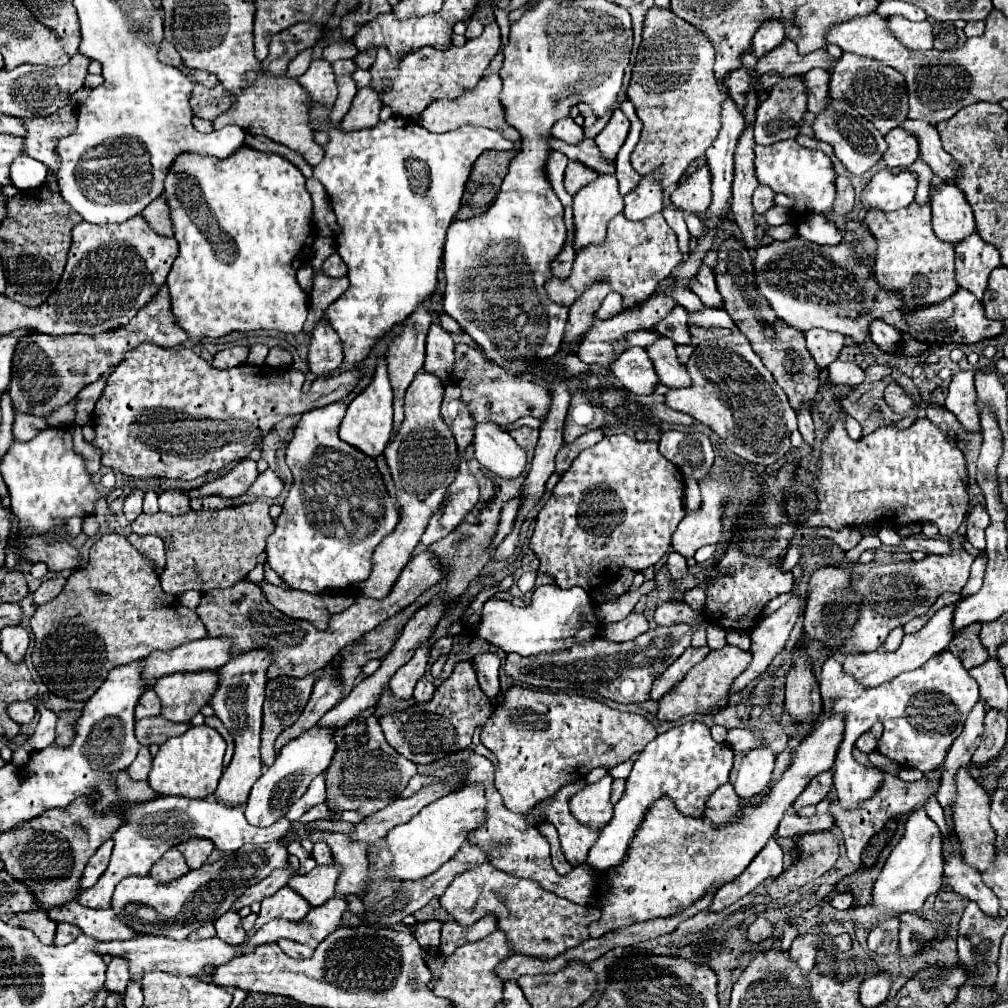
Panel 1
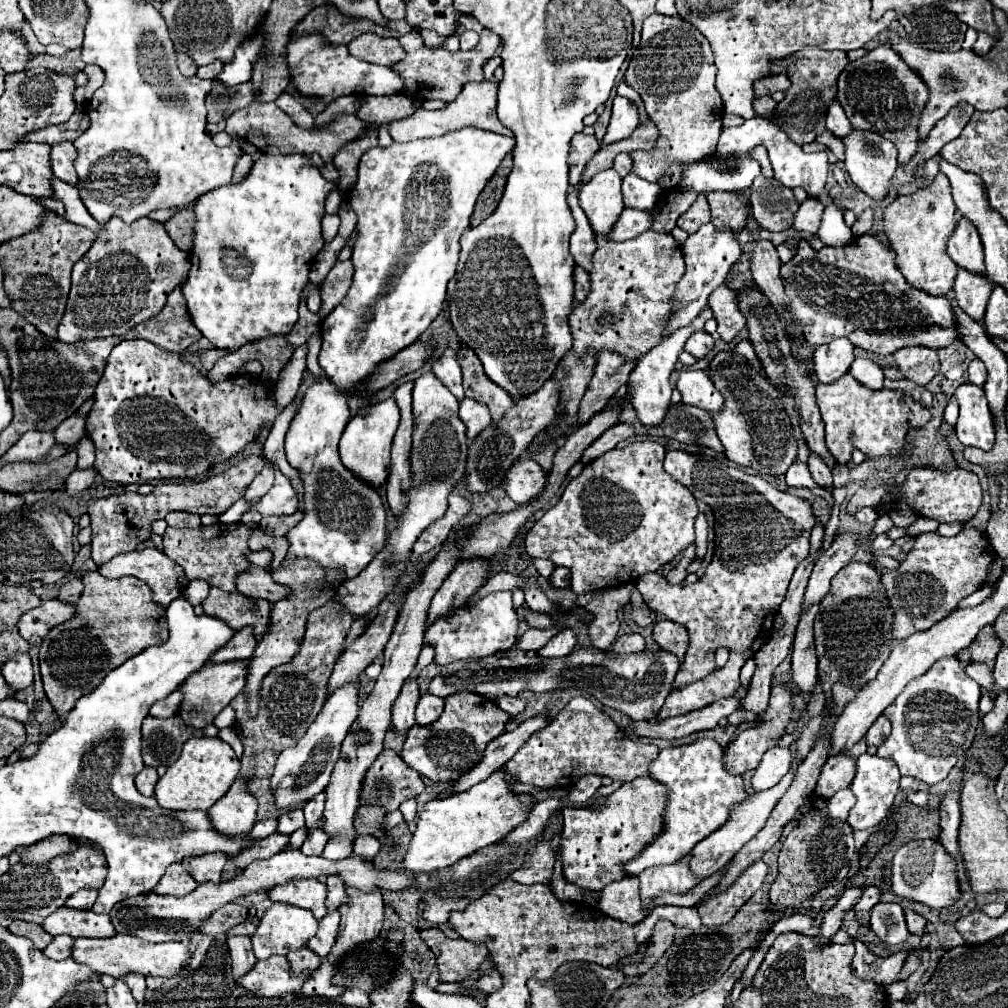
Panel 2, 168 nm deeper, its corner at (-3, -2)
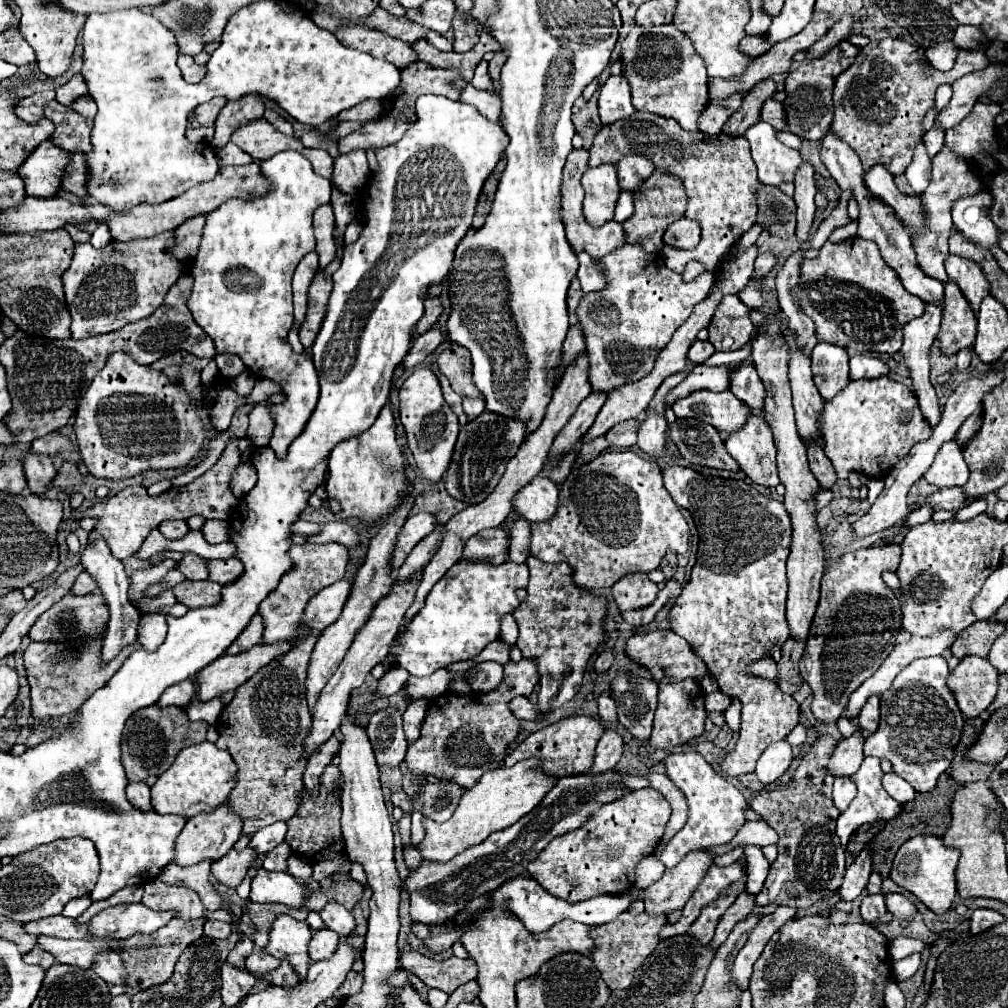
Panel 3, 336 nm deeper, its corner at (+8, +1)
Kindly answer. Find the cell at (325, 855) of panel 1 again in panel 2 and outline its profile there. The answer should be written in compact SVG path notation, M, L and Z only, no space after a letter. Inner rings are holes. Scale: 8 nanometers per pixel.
M329 876L327 880L325 880L325 884L327 884L327 910L331 912L331 910L339 910L339 906L341 904L345 904L345 902L349 902L349 896L345 894L345 884L341 882L341 878L337 878L337 876Z

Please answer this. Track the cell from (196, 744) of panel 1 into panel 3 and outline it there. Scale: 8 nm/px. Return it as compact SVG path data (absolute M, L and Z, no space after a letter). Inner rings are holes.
M202 741L196 745L190 745L182 749L174 763L156 779L152 785L152 807L156 813L174 813L182 815L186 819L210 811L218 807L218 803L224 803L236 783L236 765L232 761L232 755L228 751L218 749L210 741Z

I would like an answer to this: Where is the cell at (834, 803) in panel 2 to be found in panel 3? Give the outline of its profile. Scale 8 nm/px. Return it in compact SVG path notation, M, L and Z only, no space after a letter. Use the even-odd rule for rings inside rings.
M836 777L834 781L834 795L832 801L838 807L838 811L846 811L850 801L856 797L856 785L848 777Z

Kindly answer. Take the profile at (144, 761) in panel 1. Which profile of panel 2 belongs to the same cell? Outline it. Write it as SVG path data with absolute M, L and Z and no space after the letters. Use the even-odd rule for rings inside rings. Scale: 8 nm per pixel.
M143 768L137 778L135 778L135 786L137 790L143 794L143 796L153 796L153 788L157 784L159 776L157 776L157 770L153 768Z

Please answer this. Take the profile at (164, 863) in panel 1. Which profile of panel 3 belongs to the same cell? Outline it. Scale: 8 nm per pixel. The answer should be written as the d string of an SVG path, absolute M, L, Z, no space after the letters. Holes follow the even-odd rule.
M158 879L144 885L142 903L150 909L172 909L180 913L176 915L180 919L198 919L206 915L196 891L190 891L188 887L170 887Z

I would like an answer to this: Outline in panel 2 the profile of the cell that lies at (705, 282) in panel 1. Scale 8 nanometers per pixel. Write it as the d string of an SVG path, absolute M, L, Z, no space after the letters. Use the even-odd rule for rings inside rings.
M719 286L711 296L709 296L711 310L715 314L715 320L719 324L717 334L721 340L731 342L739 336L739 332L745 328L745 316L741 314L737 306L737 294L729 290L727 286Z

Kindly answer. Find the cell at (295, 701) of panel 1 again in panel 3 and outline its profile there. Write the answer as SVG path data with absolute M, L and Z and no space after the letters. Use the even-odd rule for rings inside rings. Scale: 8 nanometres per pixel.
M298 629L292 651L280 659L274 659L244 685L240 685L234 699L224 707L216 721L216 729L220 733L216 745L226 749L238 767L236 787L232 789L228 803L242 817L244 835L256 833L258 829L280 819L288 821L298 809L298 799L302 799L302 771L306 761L292 761L302 755L302 741L310 729L306 678L315 643L314 631L306 633L304 629Z

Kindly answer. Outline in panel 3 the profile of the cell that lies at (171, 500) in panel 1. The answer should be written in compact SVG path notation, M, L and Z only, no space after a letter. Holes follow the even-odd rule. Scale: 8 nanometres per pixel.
M182 519L166 521L166 523L162 523L158 529L160 529L160 533L162 533L166 539L170 539L170 541L174 541L174 539L182 539L182 537L190 531L190 529L188 529L188 523L182 521Z

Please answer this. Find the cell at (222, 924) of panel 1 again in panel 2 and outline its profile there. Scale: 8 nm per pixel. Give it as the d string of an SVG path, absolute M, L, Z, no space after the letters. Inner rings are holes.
M229 936L227 944L231 952L231 964L233 964L233 980L237 982L241 976L245 976L251 970L257 958L253 954L249 936Z

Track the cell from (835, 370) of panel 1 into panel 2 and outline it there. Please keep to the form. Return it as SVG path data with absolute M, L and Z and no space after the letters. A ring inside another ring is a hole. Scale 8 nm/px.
M855 358L849 374L867 388L883 388L883 380L885 380L883 370L877 362L873 362L869 358Z

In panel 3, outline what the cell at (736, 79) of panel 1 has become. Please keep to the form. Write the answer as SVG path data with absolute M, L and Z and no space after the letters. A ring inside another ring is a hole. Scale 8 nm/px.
M768 99L762 109L760 109L760 119L770 123L774 129L784 129L786 121L784 121L784 109L782 109L782 103L774 101L774 99Z

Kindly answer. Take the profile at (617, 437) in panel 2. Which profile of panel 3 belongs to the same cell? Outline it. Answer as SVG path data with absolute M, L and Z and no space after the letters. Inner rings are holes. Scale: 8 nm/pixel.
M636 419L622 421L622 423L614 425L610 431L606 431L606 437L604 437L604 439L606 439L612 447L630 449L630 447L636 445L636 425L638 425Z

